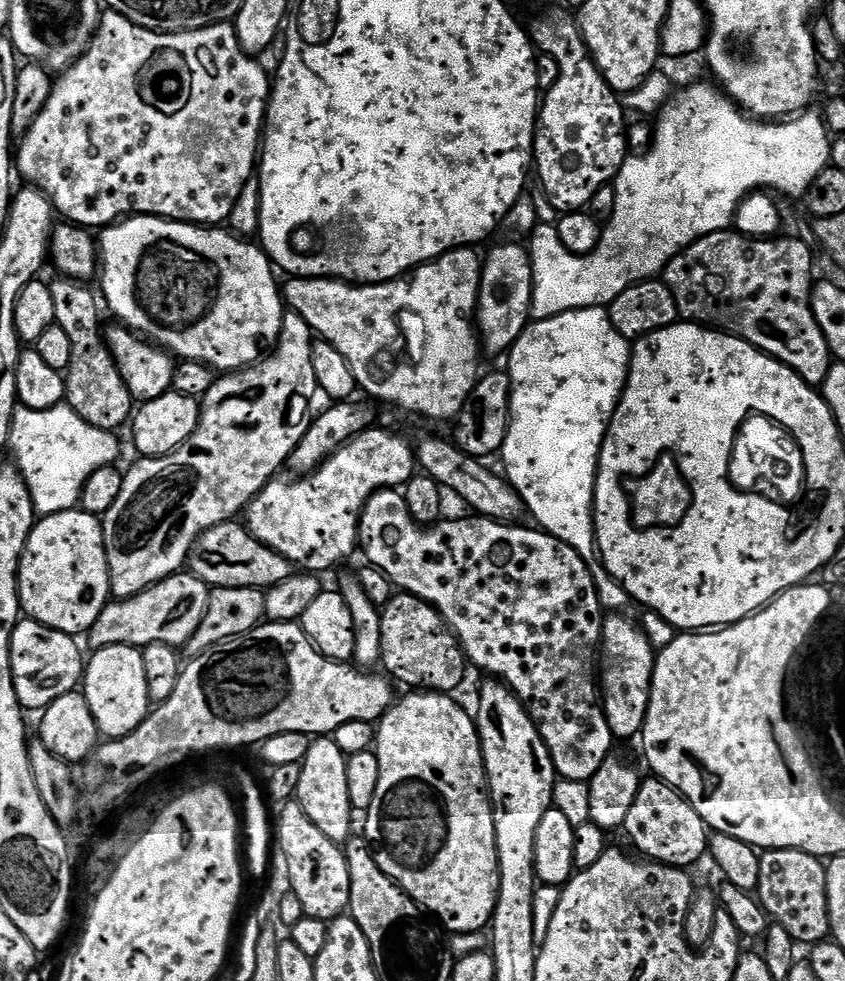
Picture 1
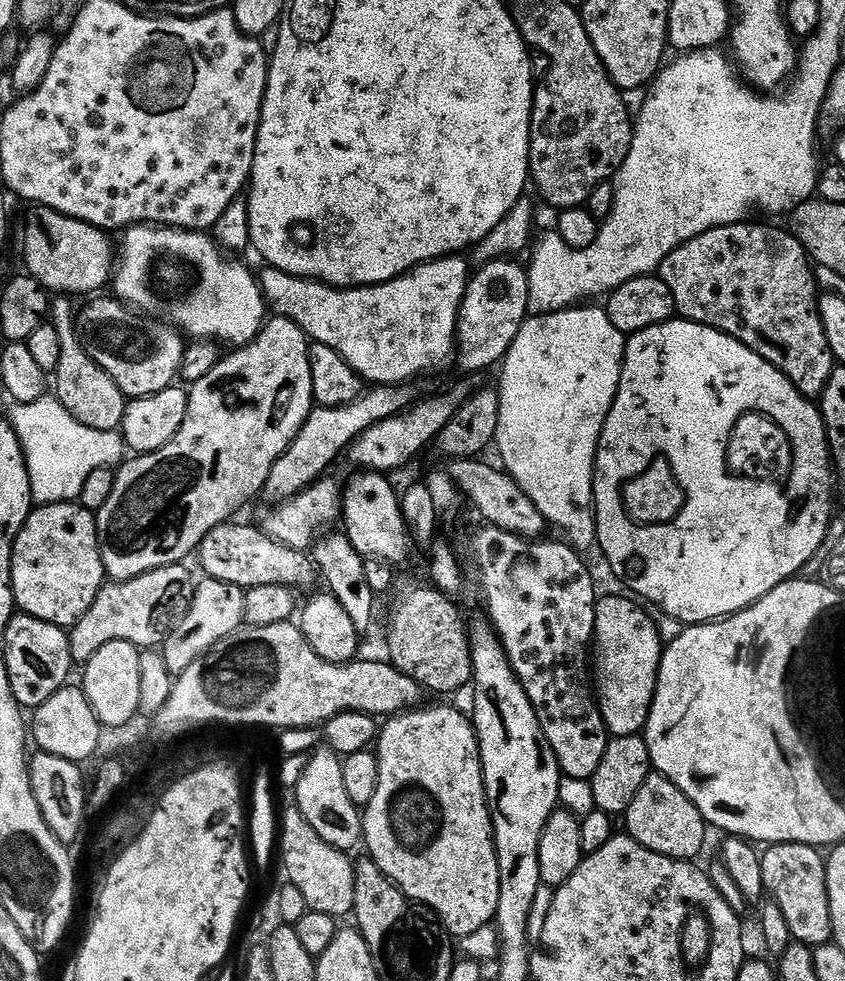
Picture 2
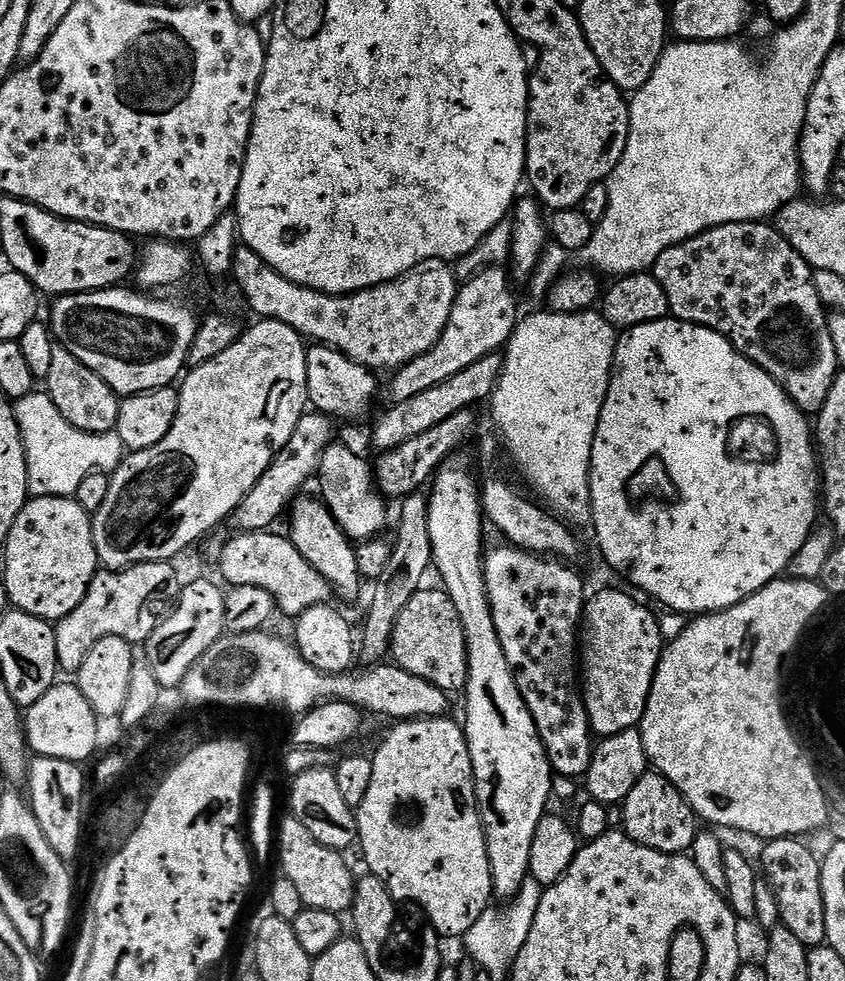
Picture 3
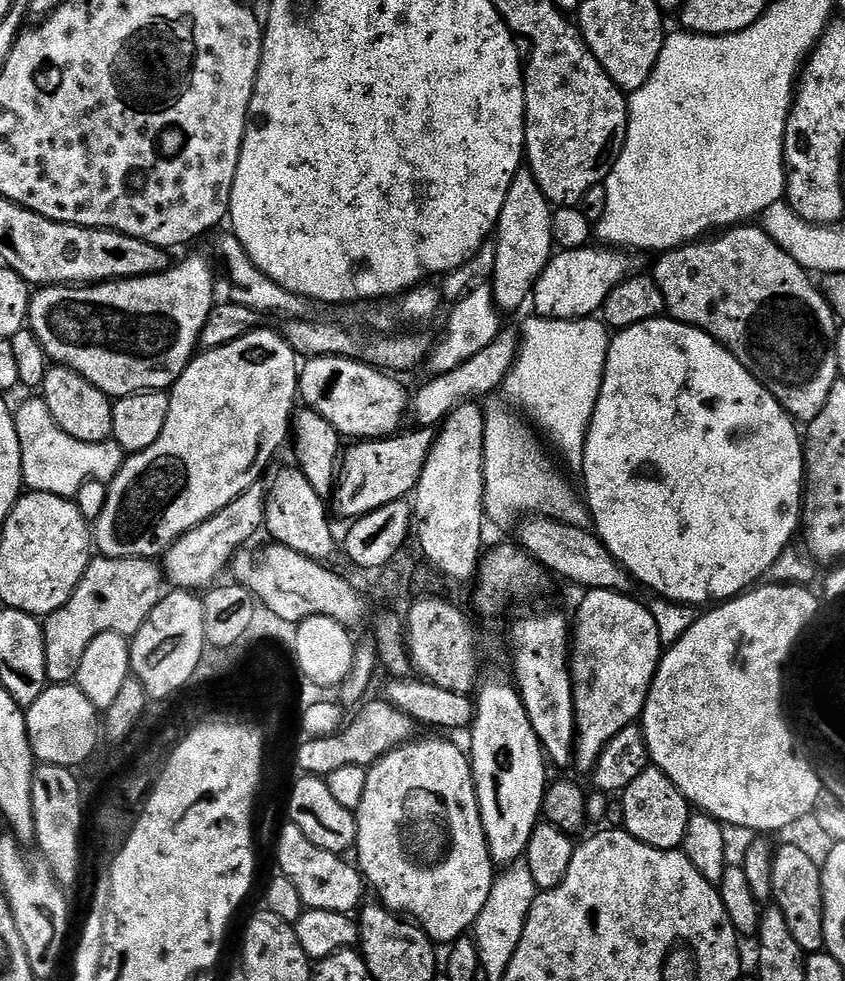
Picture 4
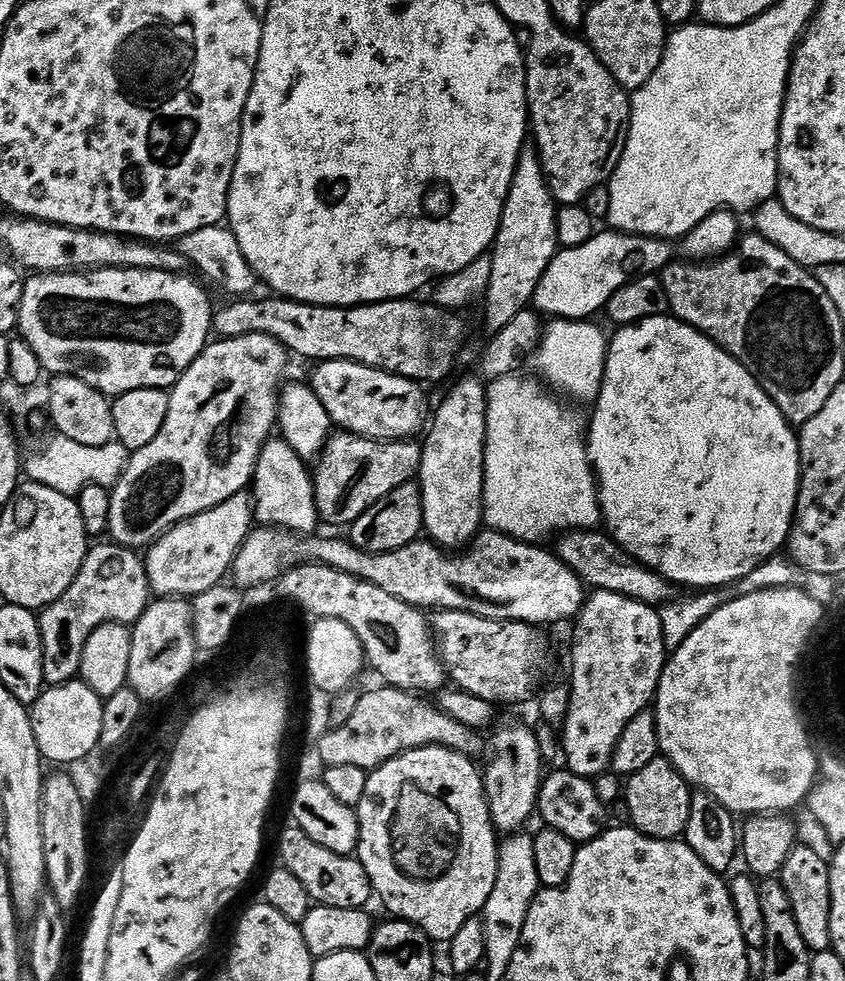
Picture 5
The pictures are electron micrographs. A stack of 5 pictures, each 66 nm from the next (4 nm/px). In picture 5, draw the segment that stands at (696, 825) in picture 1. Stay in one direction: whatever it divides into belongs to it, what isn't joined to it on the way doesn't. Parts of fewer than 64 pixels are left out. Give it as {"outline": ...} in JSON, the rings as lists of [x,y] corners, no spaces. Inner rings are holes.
{"outline":[[[654,759],[642,770],[627,777],[628,816],[631,827],[655,840],[679,840],[690,822],[693,789],[669,760]]]}

